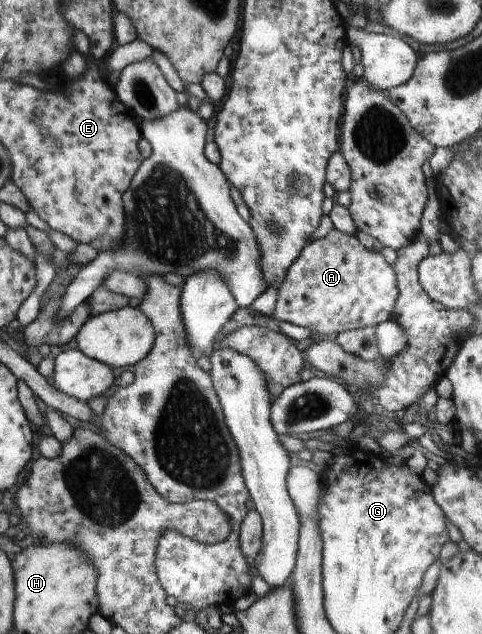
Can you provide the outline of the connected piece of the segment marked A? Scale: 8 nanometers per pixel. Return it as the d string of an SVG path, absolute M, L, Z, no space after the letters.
M331 229L323 239L310 241L291 263L270 317L327 337L361 327L373 327L392 318L399 293L393 265L383 255L366 249L356 235Z

